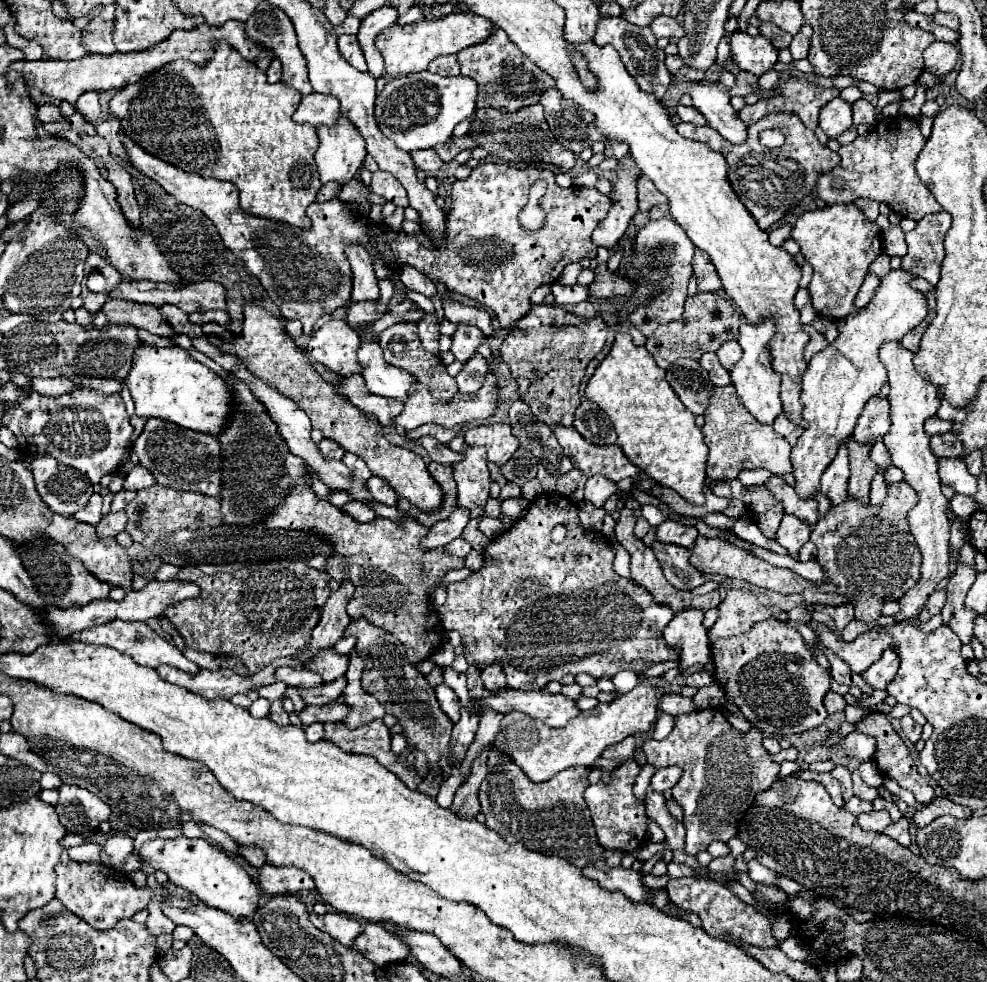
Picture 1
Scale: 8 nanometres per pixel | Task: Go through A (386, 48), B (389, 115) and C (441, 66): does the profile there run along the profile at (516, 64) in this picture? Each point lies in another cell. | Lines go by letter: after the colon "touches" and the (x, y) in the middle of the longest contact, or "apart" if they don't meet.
A: touches (476, 43)
B: touches (477, 87)
C: touches (458, 64)

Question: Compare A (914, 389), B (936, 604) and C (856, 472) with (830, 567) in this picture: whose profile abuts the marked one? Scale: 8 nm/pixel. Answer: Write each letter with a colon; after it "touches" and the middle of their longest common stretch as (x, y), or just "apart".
A: touches (912, 537)
B: apart
C: touches (858, 501)

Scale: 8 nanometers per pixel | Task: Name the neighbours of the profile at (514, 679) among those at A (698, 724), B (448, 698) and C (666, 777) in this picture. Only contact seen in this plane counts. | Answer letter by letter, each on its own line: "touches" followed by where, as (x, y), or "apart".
A: apart
B: apart
C: apart

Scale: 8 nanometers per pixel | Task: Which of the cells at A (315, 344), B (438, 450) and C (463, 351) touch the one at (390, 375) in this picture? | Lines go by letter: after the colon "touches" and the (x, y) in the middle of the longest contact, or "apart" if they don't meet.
A: touches (356, 354)
B: apart
C: apart

